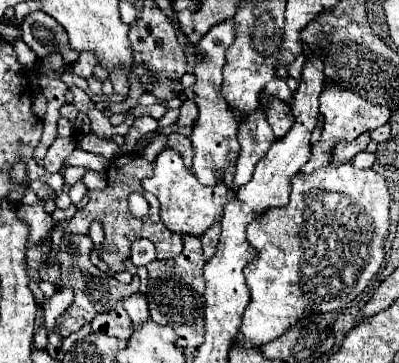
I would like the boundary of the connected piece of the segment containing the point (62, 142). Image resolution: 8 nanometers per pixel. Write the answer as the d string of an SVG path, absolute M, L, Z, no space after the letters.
M73 136L57 137L44 157L44 167L51 173L58 173L66 157L76 148Z

